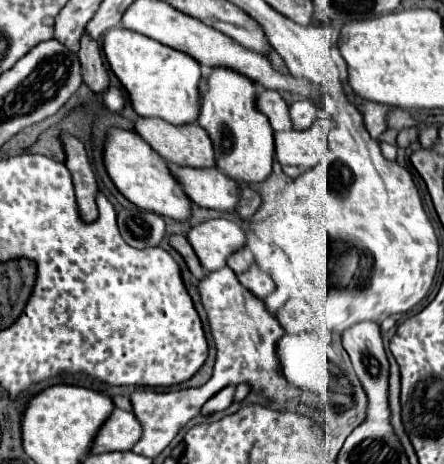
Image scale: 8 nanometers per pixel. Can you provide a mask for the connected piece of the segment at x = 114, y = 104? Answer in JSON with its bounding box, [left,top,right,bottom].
[102,87,126,113]

